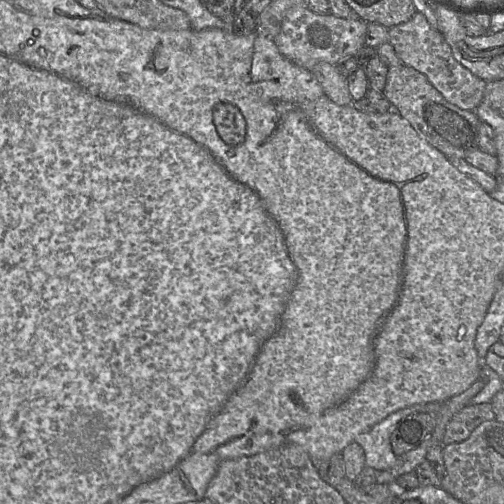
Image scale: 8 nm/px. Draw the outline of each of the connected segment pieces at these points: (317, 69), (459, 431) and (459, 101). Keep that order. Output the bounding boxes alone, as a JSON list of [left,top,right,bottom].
[[308,62,352,106],[443,401,496,445],[388,11,486,111]]

